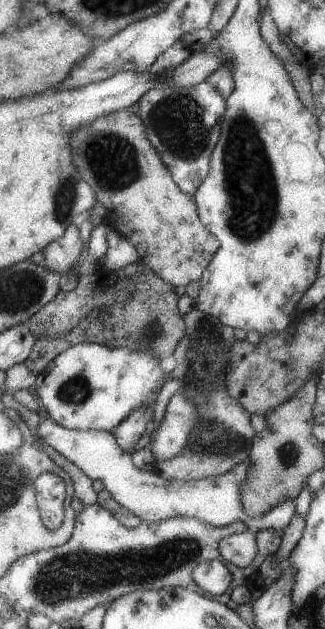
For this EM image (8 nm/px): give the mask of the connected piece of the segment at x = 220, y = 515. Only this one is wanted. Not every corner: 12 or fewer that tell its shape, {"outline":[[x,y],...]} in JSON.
{"outline":[[41,414],[39,436],[141,521],[282,530],[295,501],[249,517],[246,461],[216,477],[137,469],[110,431]]}

